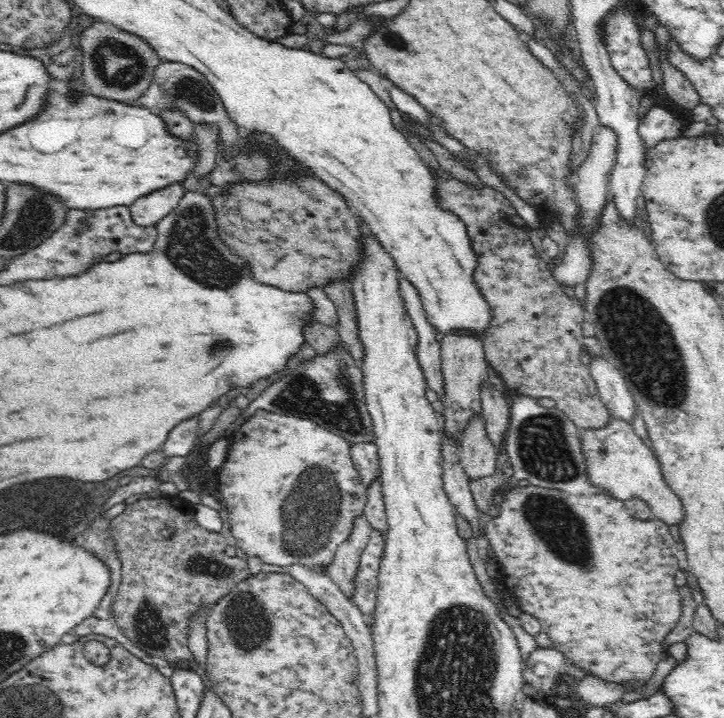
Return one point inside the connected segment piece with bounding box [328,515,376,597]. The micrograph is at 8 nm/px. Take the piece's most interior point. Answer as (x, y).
(342, 570)

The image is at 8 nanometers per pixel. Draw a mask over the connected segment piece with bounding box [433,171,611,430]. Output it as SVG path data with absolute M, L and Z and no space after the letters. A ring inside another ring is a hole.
M436 171L433 172L433 176L437 181L436 198L438 206L441 206L442 210L452 213L458 219L462 219L462 222L466 225L466 232L468 232L469 238L471 239L474 253L476 253L476 257L478 257L478 268L474 268L474 280L476 281L477 287L480 289L482 296L485 297L490 306L490 324L485 331L485 336L482 337L485 344L484 349L486 349L486 359L488 359L490 366L500 373L503 382L506 382L506 386L508 386L510 390L514 390L516 394L529 396L534 400L544 400L544 398L554 400L557 404L557 408L560 409L570 420L572 420L574 424L578 425L581 430L602 428L609 421L611 414L610 411L608 411L608 407L606 407L606 403L604 403L604 401L602 401L602 397L600 397L600 391L598 391L598 385L596 385L594 377L570 376L570 372L580 371L584 368L582 356L587 353L586 344L584 343L584 340L586 340L586 334L584 334L584 326L582 326L582 324L584 324L584 312L586 312L584 302L582 302L582 300L576 300L576 298L572 298L572 296L568 296L568 294L562 290L562 286L554 286L554 284L559 284L558 279L554 279L554 273L550 271L550 266L548 266L550 263L546 262L546 260L544 260L544 256L542 256L543 252L538 252L538 248L535 248L534 232L530 232L530 228L526 228L526 226L522 228L522 224L518 224L518 218L521 218L521 216L519 216L519 212L515 210L513 204L511 204L502 192L491 188L486 184L484 184L482 188L480 188L480 186L466 184L462 182L462 180L458 180L456 176L452 176L452 174L446 171L444 172L444 176L446 176L446 178L443 178ZM538 368L540 368L542 372L546 372L546 376L538 376Z

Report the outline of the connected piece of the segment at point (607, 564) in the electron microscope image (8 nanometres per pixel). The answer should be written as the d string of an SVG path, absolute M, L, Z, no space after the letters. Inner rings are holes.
M511 483L501 492L496 503L496 510L486 514L486 517L483 528L486 532L486 540L490 541L489 552L494 552L494 559L498 561L499 568L504 570L508 588L511 592L514 592L518 608L521 608L520 612L534 616L534 620L538 620L538 624L542 625L541 632L546 632L546 636L550 636L550 648L562 652L568 660L571 660L572 664L576 664L579 668L595 674L601 680L613 684L640 687L654 676L660 662L666 659L663 650L664 640L676 628L683 611L682 594L680 594L676 585L676 574L684 569L686 555L682 552L682 543L678 543L678 536L673 536L670 533L668 523L659 519L638 520L638 518L632 516L628 507L624 507L623 503L608 495L600 493L571 495L549 488L538 488L537 486L520 487L514 483ZM580 564L586 564L586 568L598 568L598 570L564 570L564 568L584 568Z

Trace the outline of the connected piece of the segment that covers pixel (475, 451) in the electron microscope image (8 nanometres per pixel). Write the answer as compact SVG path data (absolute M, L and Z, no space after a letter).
M486 417L472 418L462 439L462 465L472 479L484 478L496 474L498 460L504 453L503 444L498 446L488 435Z

